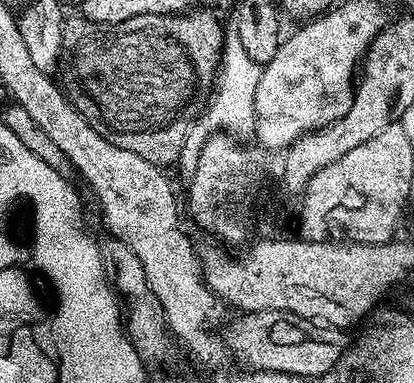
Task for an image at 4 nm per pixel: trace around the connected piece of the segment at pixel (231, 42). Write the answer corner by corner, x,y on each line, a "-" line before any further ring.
235,31
226,32
225,35
225,45
221,48
221,64
215,74
215,86
217,85
217,90
213,93
213,102
210,103
209,106
205,109
205,114
202,115
201,118
194,120
192,122
191,128
189,130
188,135
185,137
185,146
183,147
183,151
181,152
181,160
179,162
180,168
185,168
185,171
191,171
194,167
199,163
199,151
203,147
203,143
206,141
210,135
214,133
228,133
230,135
236,135
238,138
245,139
245,136
252,134
254,132
253,124
255,123
255,90
259,88
259,79
261,78
261,71
263,66
259,63
255,63
255,59
251,59
251,55
247,55
247,51
243,47
243,43
239,43
239,35

